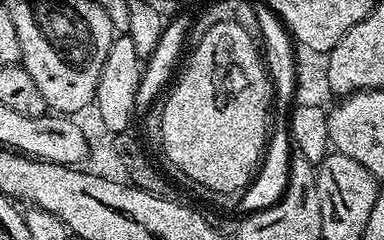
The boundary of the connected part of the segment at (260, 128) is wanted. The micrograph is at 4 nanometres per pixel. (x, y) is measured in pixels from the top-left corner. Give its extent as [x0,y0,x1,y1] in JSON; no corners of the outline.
[159,22,274,194]

